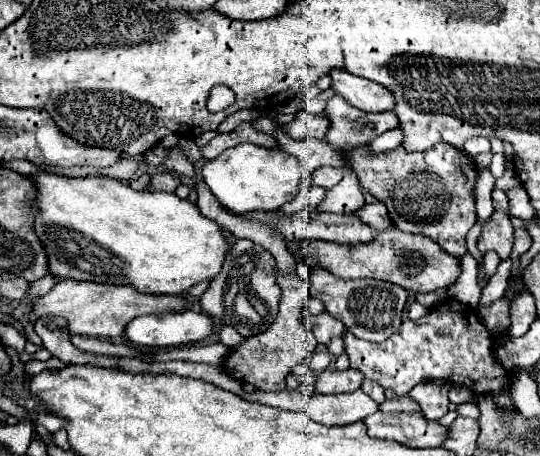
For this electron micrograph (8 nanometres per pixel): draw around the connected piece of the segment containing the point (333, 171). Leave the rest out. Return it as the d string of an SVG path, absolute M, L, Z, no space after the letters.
M320 167L320 169L316 169L316 171L310 173L310 179L318 187L332 189L336 183L340 183L342 169L336 169L336 167Z

